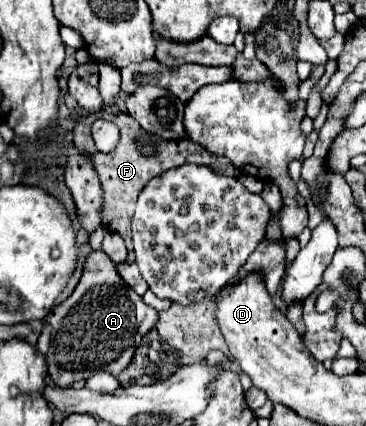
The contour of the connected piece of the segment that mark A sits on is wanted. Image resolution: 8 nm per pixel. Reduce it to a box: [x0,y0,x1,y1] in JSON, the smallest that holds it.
[46,251,158,387]

